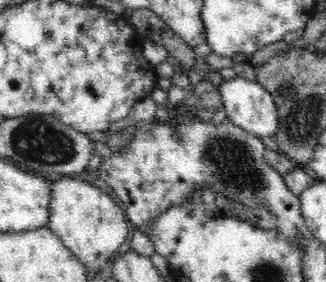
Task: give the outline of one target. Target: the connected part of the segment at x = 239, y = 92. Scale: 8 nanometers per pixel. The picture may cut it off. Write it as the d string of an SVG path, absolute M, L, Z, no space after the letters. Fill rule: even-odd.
M236 76L224 80L218 89L230 122L259 136L274 136L278 129L279 111L264 86Z

